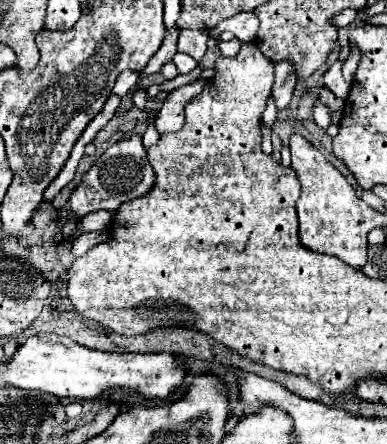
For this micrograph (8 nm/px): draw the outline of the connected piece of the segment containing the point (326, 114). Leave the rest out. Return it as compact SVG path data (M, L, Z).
M320 101L314 105L314 121L316 121L316 125L318 125L322 131L326 131L328 125L330 125L330 111L328 111L328 107L324 107Z

